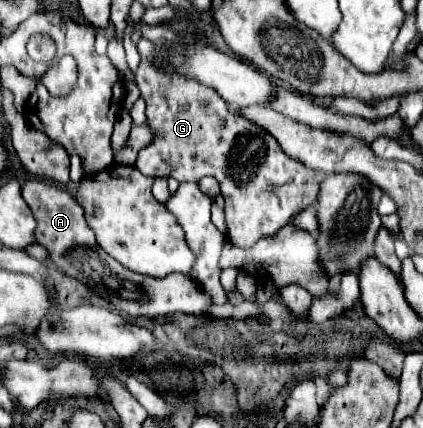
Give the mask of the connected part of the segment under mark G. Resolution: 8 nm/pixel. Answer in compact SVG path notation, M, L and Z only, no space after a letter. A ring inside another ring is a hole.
M142 60L142 62L140 62L140 72L136 72L136 84L138 84L140 92L142 92L144 102L146 102L146 124L148 124L148 128L150 128L152 134L154 134L152 142L138 152L138 160L136 160L138 170L142 170L142 174L146 174L146 176L172 176L172 178L176 178L176 180L214 176L214 178L220 182L220 190L222 190L222 196L224 196L224 200L226 200L226 204L224 204L226 236L228 236L228 240L230 240L234 246L244 248L244 250L250 250L260 238L270 238L270 236L274 236L274 234L284 226L284 222L290 220L292 214L296 214L298 210L302 210L302 206L314 202L314 194L318 194L318 184L320 184L318 178L316 178L316 174L314 174L312 170L308 170L306 166L302 166L302 162L288 158L288 156L282 152L282 148L278 146L276 138L270 136L270 134L266 134L260 126L254 126L252 122L246 122L244 118L238 118L236 114L230 114L228 104L226 104L214 90L202 86L200 82L190 82L190 80L186 80L186 78L178 78L178 76L172 76L172 74L162 74L162 72L156 70L156 66L154 66L150 60Z

